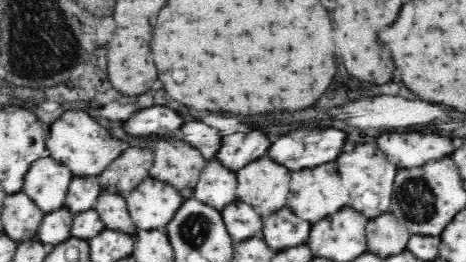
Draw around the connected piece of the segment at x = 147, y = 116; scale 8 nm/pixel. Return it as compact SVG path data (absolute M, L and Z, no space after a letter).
M151 106L135 114L131 120L125 122L125 130L131 136L149 136L149 134L167 134L169 130L177 130L183 126L183 118L165 108L165 106Z

